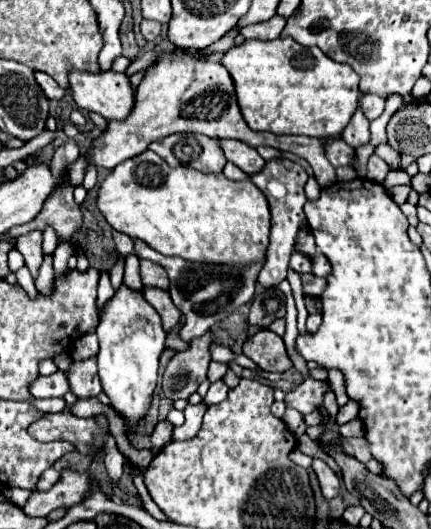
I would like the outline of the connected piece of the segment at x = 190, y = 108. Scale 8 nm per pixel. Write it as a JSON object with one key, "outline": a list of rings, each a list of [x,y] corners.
{"outline":[[[190,51],[160,53],[160,61],[146,69],[142,83],[136,87],[136,103],[128,119],[108,121],[106,131],[92,141],[92,145],[82,153],[70,167],[66,167],[66,183],[72,187],[82,185],[88,165],[114,169],[126,159],[132,159],[148,149],[150,143],[168,137],[172,133],[202,133],[216,139],[238,139],[250,147],[276,147],[280,151],[290,151],[310,163],[314,177],[320,187],[332,185],[332,165],[324,155],[324,145],[328,139],[296,137],[296,135],[274,135],[274,133],[254,133],[240,115],[232,77],[220,63],[200,59]]]}

